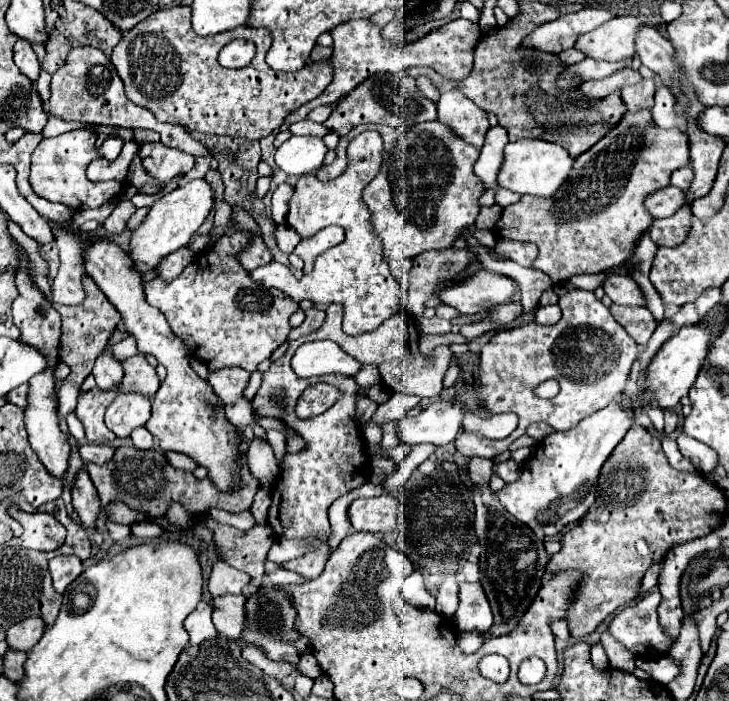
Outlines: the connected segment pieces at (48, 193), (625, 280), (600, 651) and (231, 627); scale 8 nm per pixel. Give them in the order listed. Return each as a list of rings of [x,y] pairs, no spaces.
[[[81,127],[51,139],[43,139],[33,151],[33,159],[31,159],[29,181],[35,193],[47,201],[65,203],[73,209],[97,209],[105,201],[117,197],[125,185],[117,181],[89,181],[87,165],[99,157],[105,157],[107,161],[115,161],[123,149],[123,139],[111,135],[103,141],[99,149],[95,147],[95,141],[97,141],[97,133],[91,127]]]
[[[613,275],[603,283],[603,289],[607,297],[617,305],[631,305],[631,307],[645,307],[645,295],[641,295],[641,289],[637,283],[629,277]]]
[[[601,641],[591,647],[591,661],[593,661],[593,665],[595,665],[597,669],[605,669],[605,667],[607,667],[609,659],[607,659],[607,655],[605,655],[605,649],[603,649]]]
[[[226,594],[213,598],[213,623],[223,637],[241,637],[241,631],[245,629],[245,602],[246,598],[242,594]]]

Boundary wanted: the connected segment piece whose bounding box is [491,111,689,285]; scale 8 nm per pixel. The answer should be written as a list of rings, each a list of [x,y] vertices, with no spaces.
[[[649,111],[627,113],[615,129],[611,129],[599,143],[595,143],[589,151],[581,153],[573,161],[573,175],[569,175],[569,183],[565,183],[565,187],[561,187],[557,195],[523,195],[515,205],[507,205],[503,209],[491,233],[503,241],[519,239],[535,243],[539,247],[539,255],[533,267],[547,273],[553,285],[565,283],[573,275],[599,273],[603,269],[625,263],[635,253],[637,239],[649,229],[653,221],[653,217],[647,213],[645,199],[653,191],[667,187],[671,181],[671,173],[685,165],[689,165],[689,139],[683,131],[657,127]]]

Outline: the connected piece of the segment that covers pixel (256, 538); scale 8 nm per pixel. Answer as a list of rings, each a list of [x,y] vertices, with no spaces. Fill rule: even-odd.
[[[205,517],[203,523],[213,531],[221,557],[235,569],[247,571],[251,577],[249,587],[253,593],[257,593],[263,587],[263,561],[275,543],[275,535],[269,531],[269,525],[255,525],[249,531],[239,531],[237,527],[215,523],[211,517]]]

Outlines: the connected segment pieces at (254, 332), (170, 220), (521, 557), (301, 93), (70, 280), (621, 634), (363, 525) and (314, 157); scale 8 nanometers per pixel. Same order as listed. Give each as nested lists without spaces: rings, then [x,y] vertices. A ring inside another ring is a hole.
[[[225,233],[221,239],[211,247],[197,255],[173,281],[153,279],[145,283],[147,303],[157,307],[171,331],[187,345],[187,349],[207,363],[209,371],[217,371],[221,367],[243,367],[255,369],[263,359],[269,359],[271,353],[287,339],[291,326],[289,317],[297,311],[298,304],[289,299],[279,289],[267,289],[255,283],[237,259],[237,255],[253,241],[251,233]]]
[[[205,179],[189,181],[181,187],[177,187],[175,191],[169,191],[163,197],[159,197],[151,205],[145,221],[131,231],[127,253],[129,253],[135,269],[137,271],[155,269],[163,257],[189,245],[193,233],[199,229],[199,225],[205,221],[205,217],[211,209],[213,209],[213,189]]]
[[[473,457],[469,459],[469,475],[473,483],[479,487],[475,491],[475,531],[479,537],[481,545],[481,557],[479,557],[479,567],[483,571],[483,589],[485,595],[491,603],[495,621],[491,625],[489,639],[491,637],[501,637],[513,631],[513,627],[519,623],[531,601],[535,599],[539,587],[541,587],[541,577],[545,573],[549,553],[543,547],[543,539],[537,537],[529,527],[525,527],[521,521],[513,519],[505,507],[499,503],[495,493],[489,489],[489,477],[493,473],[493,461],[491,459],[481,459]]]
[[[179,5],[161,9],[125,31],[111,53],[111,63],[125,83],[127,97],[135,105],[149,109],[157,121],[181,125],[185,131],[261,139],[281,127],[289,113],[319,97],[333,79],[329,61],[307,63],[295,73],[269,69],[265,63],[269,43],[269,31],[249,27],[199,37],[191,27],[191,7]],[[233,37],[245,37],[257,45],[257,61],[251,61],[241,71],[231,71],[217,63],[217,53]]]
[[[57,231],[56,245],[59,250],[60,266],[51,287],[53,301],[65,305],[79,305],[85,299],[81,287],[81,277],[85,273],[85,265],[81,263],[81,239],[73,233],[69,235],[69,231]]]
[[[653,591],[645,595],[639,603],[635,601],[627,605],[619,615],[615,615],[609,625],[611,635],[639,657],[653,653],[663,655],[671,647],[669,637],[663,633],[657,619],[659,601],[659,591]]]
[[[391,495],[355,499],[347,511],[349,511],[349,521],[355,531],[387,533],[397,527],[399,501]]]
[[[291,137],[275,153],[275,163],[287,175],[307,175],[323,165],[327,147],[317,137]]]

